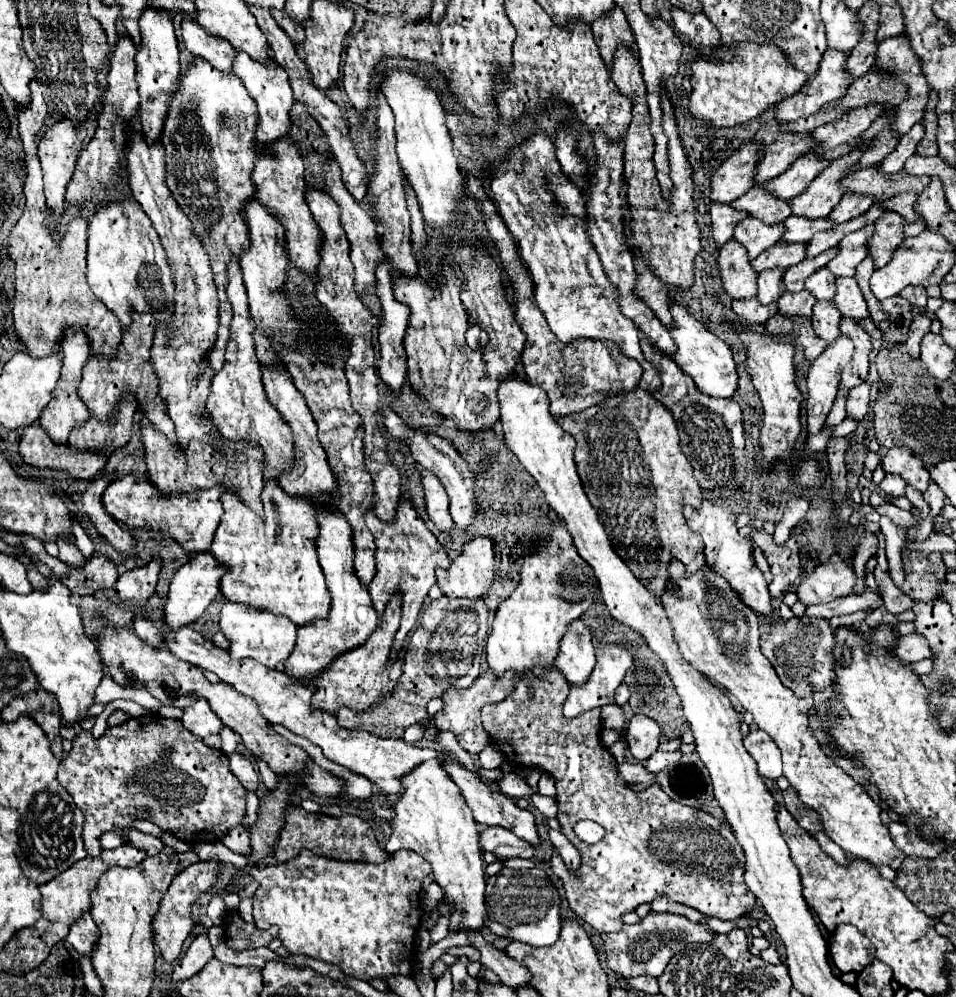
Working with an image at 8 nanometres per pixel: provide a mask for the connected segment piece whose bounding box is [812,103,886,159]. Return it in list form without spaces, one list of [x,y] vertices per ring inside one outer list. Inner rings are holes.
[[[884,103],[864,105],[844,113],[844,117],[834,123],[818,127],[816,131],[812,131],[812,137],[820,141],[816,153],[824,153],[830,159],[850,153],[852,149],[856,149],[856,145],[862,143],[862,133],[872,125],[874,119],[880,117],[880,113],[884,113],[884,109]]]

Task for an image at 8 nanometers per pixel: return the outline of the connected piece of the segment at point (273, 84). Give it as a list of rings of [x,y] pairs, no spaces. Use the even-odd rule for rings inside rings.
[[[238,51],[238,57],[234,61],[234,73],[244,81],[244,87],[248,89],[248,95],[256,101],[258,105],[258,113],[260,113],[260,125],[256,131],[256,139],[258,145],[264,147],[264,153],[272,155],[272,143],[284,139],[290,135],[290,107],[294,103],[294,95],[292,95],[292,87],[288,81],[288,75],[284,69],[280,69],[274,61],[272,65],[262,65],[258,61],[252,61],[252,57],[248,57],[246,53]]]

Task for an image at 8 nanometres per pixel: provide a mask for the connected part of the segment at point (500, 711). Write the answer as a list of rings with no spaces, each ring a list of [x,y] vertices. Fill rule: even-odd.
[[[556,667],[544,679],[520,679],[516,689],[502,703],[486,705],[482,709],[482,725],[488,731],[492,743],[500,747],[506,759],[514,765],[522,767],[540,767],[556,779],[556,789],[560,791],[560,807],[558,807],[558,823],[560,831],[570,839],[570,843],[580,853],[580,869],[570,873],[564,865],[560,853],[552,849],[552,871],[558,875],[566,889],[566,899],[570,909],[592,929],[598,933],[614,933],[622,929],[622,913],[634,911],[642,903],[650,903],[658,895],[666,895],[676,903],[698,909],[708,917],[716,917],[722,921],[736,919],[754,909],[756,897],[748,893],[744,885],[744,855],[726,823],[720,823],[712,815],[680,805],[672,801],[658,783],[648,787],[642,793],[636,793],[624,785],[614,771],[614,757],[600,741],[600,709],[592,709],[582,713],[576,719],[566,719],[562,715],[562,701],[566,699],[566,683]],[[528,687],[536,687],[534,695],[528,695]],[[580,819],[592,819],[604,827],[606,835],[596,845],[586,845],[580,841],[572,829],[572,825]]]

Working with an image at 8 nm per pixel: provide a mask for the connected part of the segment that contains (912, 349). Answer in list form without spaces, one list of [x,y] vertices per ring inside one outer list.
[[[912,307],[914,321],[912,321],[912,325],[910,325],[910,333],[908,333],[908,341],[906,341],[908,353],[910,353],[912,359],[918,359],[918,355],[920,355],[920,341],[922,341],[924,335],[930,331],[930,319],[922,317],[922,315],[920,315],[922,311],[924,311],[922,307]]]

